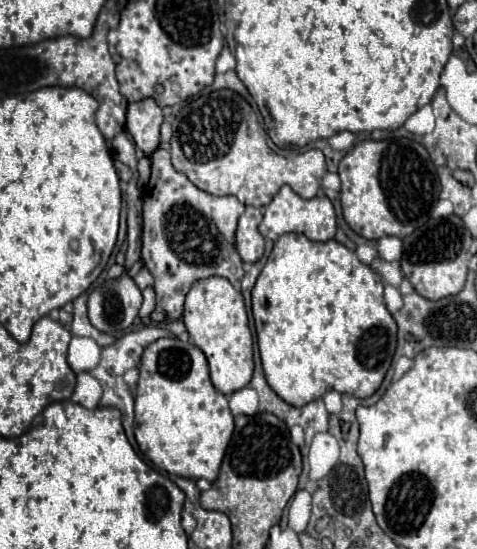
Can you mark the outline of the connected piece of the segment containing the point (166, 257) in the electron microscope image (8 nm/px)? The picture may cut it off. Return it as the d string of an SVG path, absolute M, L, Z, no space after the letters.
M167 149L151 153L151 179L143 191L143 263L155 277L157 307L153 321L163 323L165 315L175 321L183 313L183 301L193 283L219 275L237 283L243 279L243 261L235 249L237 219L245 205L233 197L217 197L195 187L171 165Z

